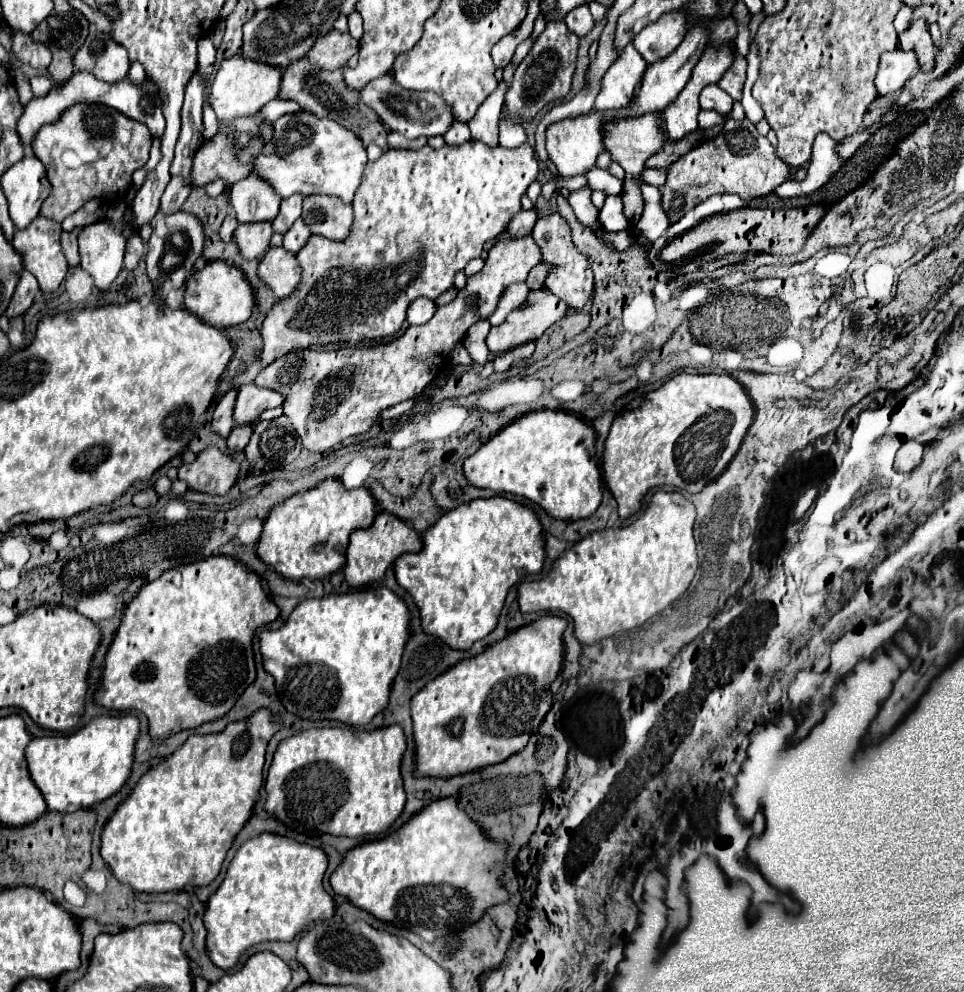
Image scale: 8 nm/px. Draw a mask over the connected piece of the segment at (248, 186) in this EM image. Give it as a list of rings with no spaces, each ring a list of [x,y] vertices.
[[[250,175],[230,187],[230,205],[238,223],[272,221],[278,213],[280,197],[256,175]]]

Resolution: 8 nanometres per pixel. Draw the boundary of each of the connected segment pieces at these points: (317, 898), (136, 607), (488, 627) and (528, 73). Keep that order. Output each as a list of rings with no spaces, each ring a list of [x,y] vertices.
[[[262,833],[246,841],[234,855],[226,879],[210,895],[204,923],[208,929],[208,955],[214,965],[230,969],[240,955],[262,941],[292,941],[310,923],[332,919],[334,899],[324,889],[328,855],[290,837]]]
[[[212,555],[200,563],[188,563],[188,565],[180,565],[176,569],[170,569],[170,571],[162,573],[156,581],[146,583],[140,589],[140,593],[126,605],[122,623],[120,623],[116,637],[114,637],[114,641],[106,653],[102,691],[96,693],[96,703],[104,705],[108,709],[136,709],[136,711],[144,713],[148,717],[148,723],[150,723],[150,737],[158,743],[168,739],[172,733],[178,733],[184,729],[196,729],[208,721],[218,721],[220,717],[224,717],[234,707],[234,703],[244,693],[244,689],[248,685],[252,685],[256,679],[256,663],[254,663],[254,649],[252,649],[254,631],[264,623],[272,623],[278,615],[280,615],[280,611],[278,611],[276,603],[270,599],[270,593],[264,589],[260,575],[256,575],[254,571],[248,571],[244,563],[240,563],[232,557]]]
[[[490,497],[490,499],[474,499],[470,503],[464,503],[452,511],[446,511],[422,537],[422,551],[420,553],[406,553],[406,555],[400,555],[394,563],[394,573],[396,573],[396,581],[414,597],[418,609],[420,609],[420,615],[422,615],[422,629],[428,633],[428,635],[434,635],[434,637],[440,637],[444,643],[448,643],[452,649],[470,649],[472,643],[484,639],[486,635],[490,635],[496,625],[498,625],[498,619],[500,619],[500,611],[504,607],[504,601],[506,601],[506,595],[510,591],[512,585],[516,585],[522,577],[522,573],[540,573],[542,567],[544,567],[544,561],[546,561],[546,549],[544,549],[544,535],[542,535],[542,525],[540,525],[540,519],[536,517],[536,513],[518,503],[518,501],[512,501],[512,499],[506,499],[506,497]]]
[[[548,21],[546,29],[530,49],[530,53],[522,59],[518,69],[514,71],[514,79],[504,97],[504,111],[508,119],[526,125],[530,123],[538,111],[542,111],[548,103],[560,101],[570,91],[570,81],[574,73],[576,49],[580,39],[570,31],[556,31],[556,23]]]

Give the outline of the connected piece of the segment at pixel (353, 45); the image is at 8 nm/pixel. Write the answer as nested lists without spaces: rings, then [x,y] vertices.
[[[332,29],[328,35],[318,37],[308,51],[310,65],[322,71],[336,71],[348,65],[348,59],[358,53],[358,41]]]

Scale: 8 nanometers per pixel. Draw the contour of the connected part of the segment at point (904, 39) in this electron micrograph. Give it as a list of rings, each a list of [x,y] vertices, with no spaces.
[[[926,19],[914,21],[904,33],[898,35],[898,41],[900,41],[900,47],[904,51],[914,51],[918,55],[918,63],[920,63],[922,71],[932,71],[934,69],[936,47],[932,43]]]

